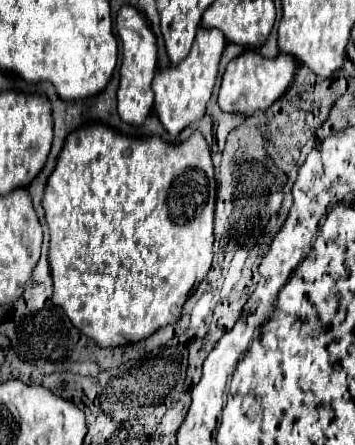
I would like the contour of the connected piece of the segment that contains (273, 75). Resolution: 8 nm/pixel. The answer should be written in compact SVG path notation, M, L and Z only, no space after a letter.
M246 50L228 64L222 76L218 104L224 112L252 116L254 112L272 106L286 92L286 88L294 78L294 72L296 72L296 60L290 54L278 54L276 58L270 60L260 56L256 50Z

